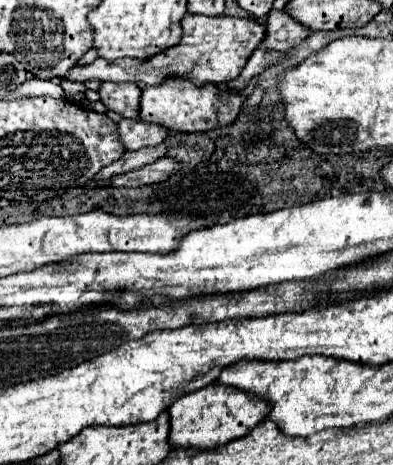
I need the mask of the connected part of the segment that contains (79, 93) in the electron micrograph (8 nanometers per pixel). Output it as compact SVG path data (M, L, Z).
M64 80L62 88L66 90L66 98L70 98L70 100L82 100L86 91L82 82L70 82L70 80Z

